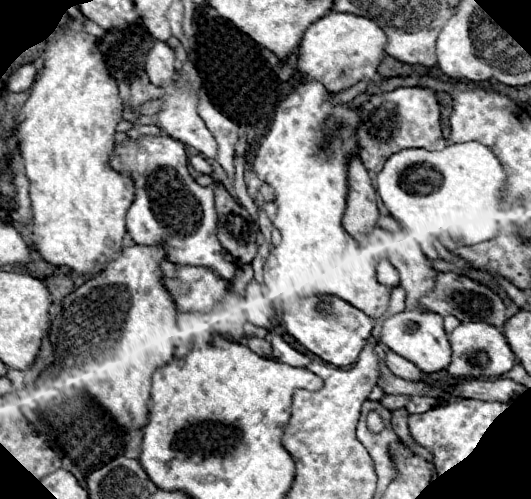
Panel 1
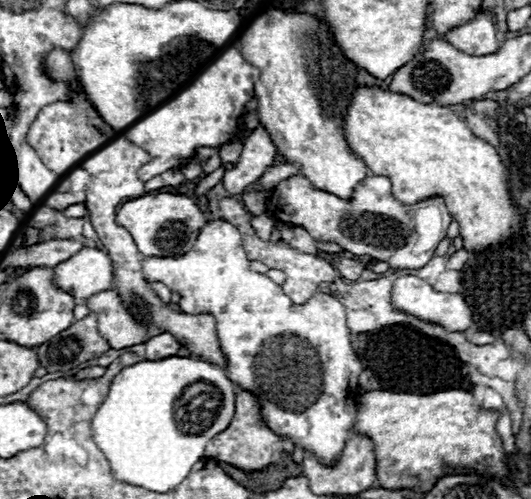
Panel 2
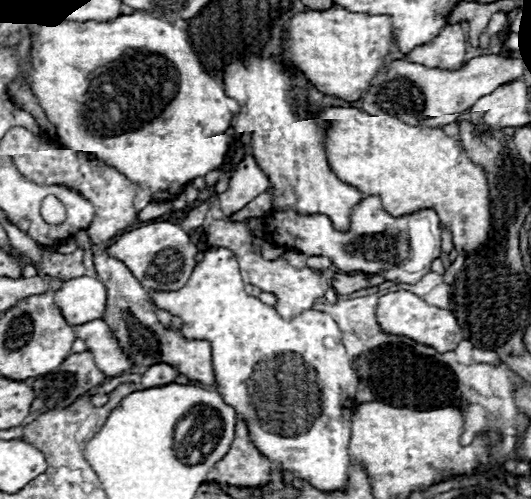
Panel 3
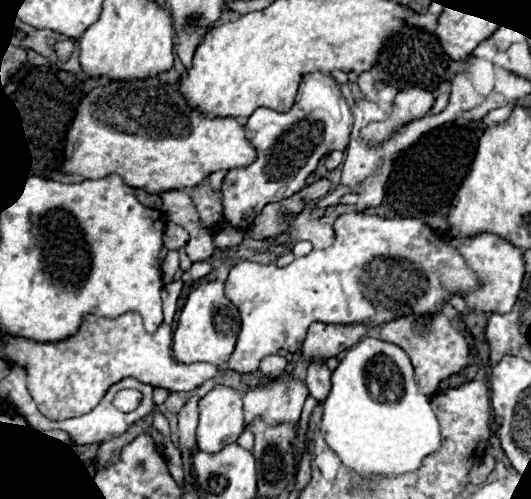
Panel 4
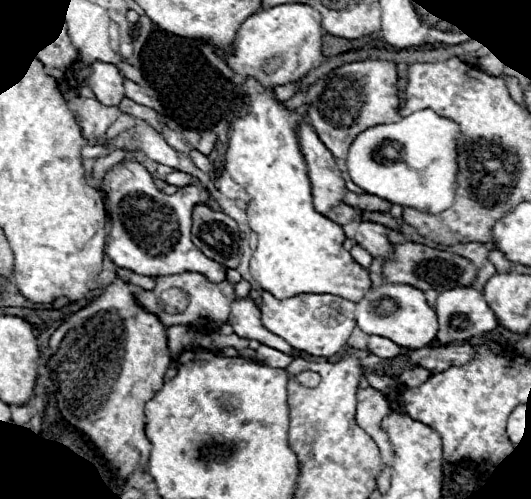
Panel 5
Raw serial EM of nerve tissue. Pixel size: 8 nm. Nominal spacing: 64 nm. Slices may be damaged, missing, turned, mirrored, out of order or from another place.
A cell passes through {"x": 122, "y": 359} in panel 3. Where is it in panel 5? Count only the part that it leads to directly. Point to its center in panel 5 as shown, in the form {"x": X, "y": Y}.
{"x": 371, "y": 234}

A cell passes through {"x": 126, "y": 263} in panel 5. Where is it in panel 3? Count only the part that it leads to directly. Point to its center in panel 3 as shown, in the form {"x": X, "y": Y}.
{"x": 402, "y": 249}

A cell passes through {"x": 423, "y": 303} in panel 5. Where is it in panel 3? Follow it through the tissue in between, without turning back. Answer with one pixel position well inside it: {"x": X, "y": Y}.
{"x": 82, "y": 299}

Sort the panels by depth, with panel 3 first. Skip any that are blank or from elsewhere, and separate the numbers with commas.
3, 2, 4, 1, 5

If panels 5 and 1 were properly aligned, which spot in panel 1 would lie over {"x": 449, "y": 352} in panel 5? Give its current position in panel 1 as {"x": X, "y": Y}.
{"x": 460, "y": 382}

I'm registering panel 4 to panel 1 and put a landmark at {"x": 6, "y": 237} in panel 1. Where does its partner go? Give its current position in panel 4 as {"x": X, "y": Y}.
{"x": 204, "y": 3}

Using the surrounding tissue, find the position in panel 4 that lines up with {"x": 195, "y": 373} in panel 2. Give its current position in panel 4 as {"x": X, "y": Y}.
{"x": 353, "y": 364}

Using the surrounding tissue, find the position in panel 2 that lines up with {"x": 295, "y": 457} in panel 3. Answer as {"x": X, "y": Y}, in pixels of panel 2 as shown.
{"x": 297, "y": 436}

